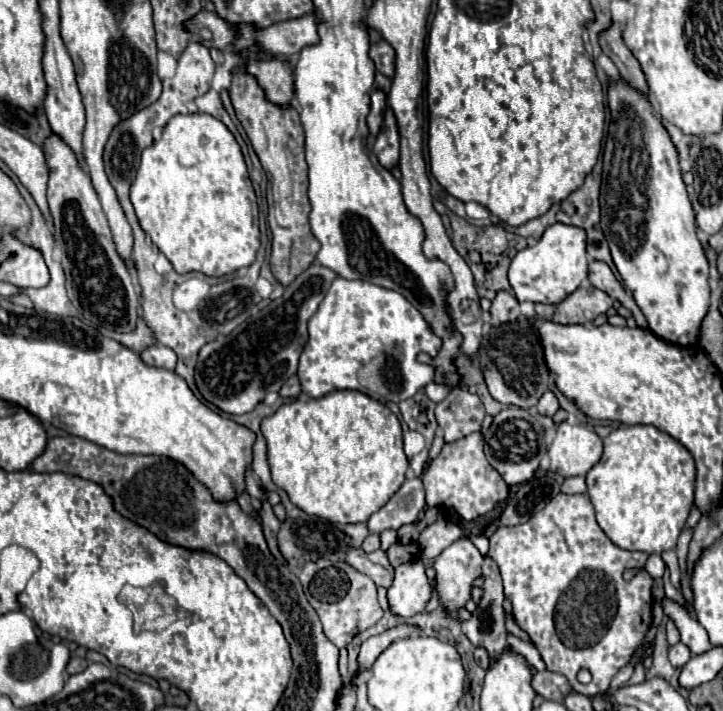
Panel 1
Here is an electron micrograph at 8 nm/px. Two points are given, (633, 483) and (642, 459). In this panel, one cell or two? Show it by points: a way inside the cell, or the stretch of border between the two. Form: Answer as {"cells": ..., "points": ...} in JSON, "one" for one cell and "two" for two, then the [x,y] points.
{"cells":"one","points":[[636,476]]}

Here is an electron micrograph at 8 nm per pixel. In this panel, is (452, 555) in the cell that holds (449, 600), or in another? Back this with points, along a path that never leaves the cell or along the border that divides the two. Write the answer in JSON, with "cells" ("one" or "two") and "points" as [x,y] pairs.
{"cells":"one","points":[[447,578]]}

